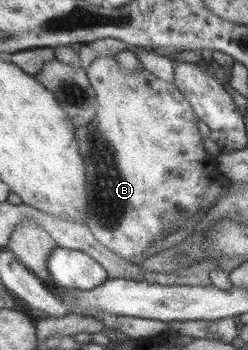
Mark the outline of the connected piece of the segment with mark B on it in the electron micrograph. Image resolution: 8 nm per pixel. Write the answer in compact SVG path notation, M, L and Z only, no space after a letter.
M98 56L95 57L89 66L84 69L88 77L89 84L96 92L96 115L91 123L83 127L76 127L75 138L78 150L81 152L83 162L85 162L85 194L87 194L87 215L83 219L83 224L89 228L92 236L97 239L102 246L105 246L109 252L117 254L119 258L129 261L140 255L149 248L156 240L165 239L168 235L179 231L181 226L189 222L197 222L211 206L219 199L221 189L226 187L226 179L218 171L217 161L214 157L208 155L203 149L203 138L197 130L199 121L191 108L190 102L183 96L183 93L172 83L157 78L147 69L141 67L138 71L128 71L124 69L117 61L115 56Z

